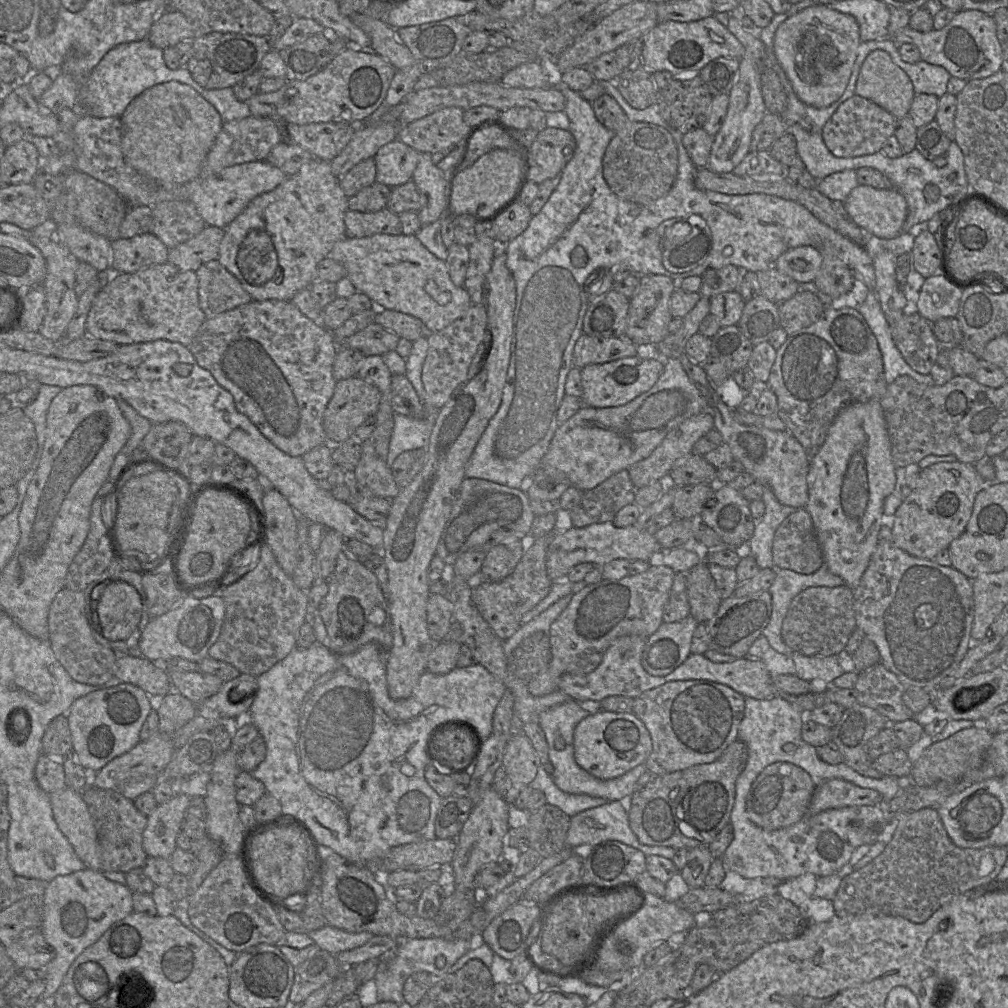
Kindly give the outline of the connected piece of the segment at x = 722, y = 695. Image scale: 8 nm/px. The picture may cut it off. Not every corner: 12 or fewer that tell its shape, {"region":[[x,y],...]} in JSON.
{"region":[[671,681],[634,699],[657,776],[714,762],[738,739],[744,696]]}

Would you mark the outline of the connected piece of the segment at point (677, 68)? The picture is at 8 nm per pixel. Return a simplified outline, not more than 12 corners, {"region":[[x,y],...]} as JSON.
{"region":[[715,16],[660,22],[632,43],[630,68],[674,77],[742,43]]}

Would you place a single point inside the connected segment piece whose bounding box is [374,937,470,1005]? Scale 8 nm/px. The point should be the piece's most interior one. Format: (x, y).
(436, 956)

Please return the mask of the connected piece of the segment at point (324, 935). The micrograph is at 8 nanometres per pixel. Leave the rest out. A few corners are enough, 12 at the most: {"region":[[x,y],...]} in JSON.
{"region":[[336,927],[307,932],[319,949],[337,954],[364,945],[374,935]]}

